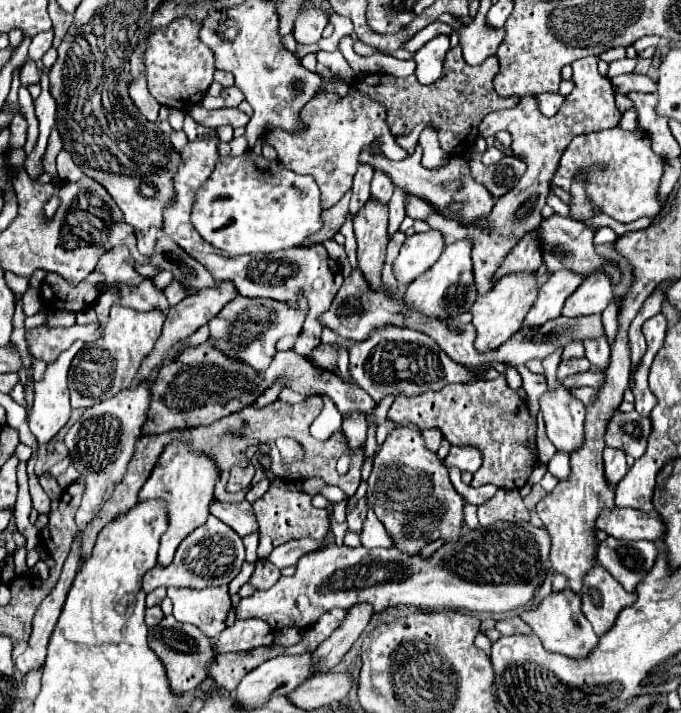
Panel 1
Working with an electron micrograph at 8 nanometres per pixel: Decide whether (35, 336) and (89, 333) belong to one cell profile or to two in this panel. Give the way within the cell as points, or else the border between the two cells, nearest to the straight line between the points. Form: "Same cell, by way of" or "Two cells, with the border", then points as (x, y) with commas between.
Same cell, by way of (62, 334)

